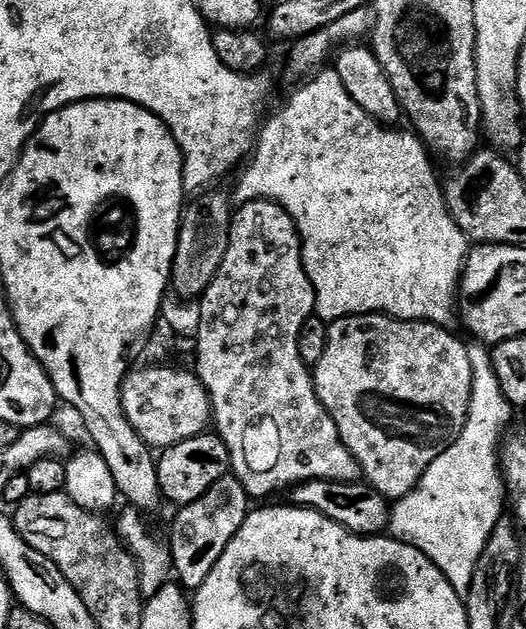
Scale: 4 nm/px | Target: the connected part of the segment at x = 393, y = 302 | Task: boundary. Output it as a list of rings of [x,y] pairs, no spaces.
[[[324,69],[313,74],[307,80],[305,87],[300,87],[288,99],[288,104],[265,125],[260,131],[260,144],[256,147],[256,156],[248,167],[248,183],[240,187],[240,199],[266,198],[273,199],[294,221],[300,234],[300,252],[304,258],[304,268],[312,282],[316,294],[315,314],[330,324],[336,319],[344,319],[348,315],[390,315],[394,319],[407,319],[409,321],[423,321],[425,323],[451,324],[454,312],[458,307],[457,292],[460,290],[460,274],[464,272],[464,263],[468,259],[470,241],[458,229],[453,221],[452,214],[444,200],[444,188],[441,180],[436,180],[436,171],[432,168],[433,156],[430,154],[425,142],[419,135],[408,131],[389,129],[385,124],[376,120],[362,110],[346,93],[342,81],[336,76],[335,70]]]

